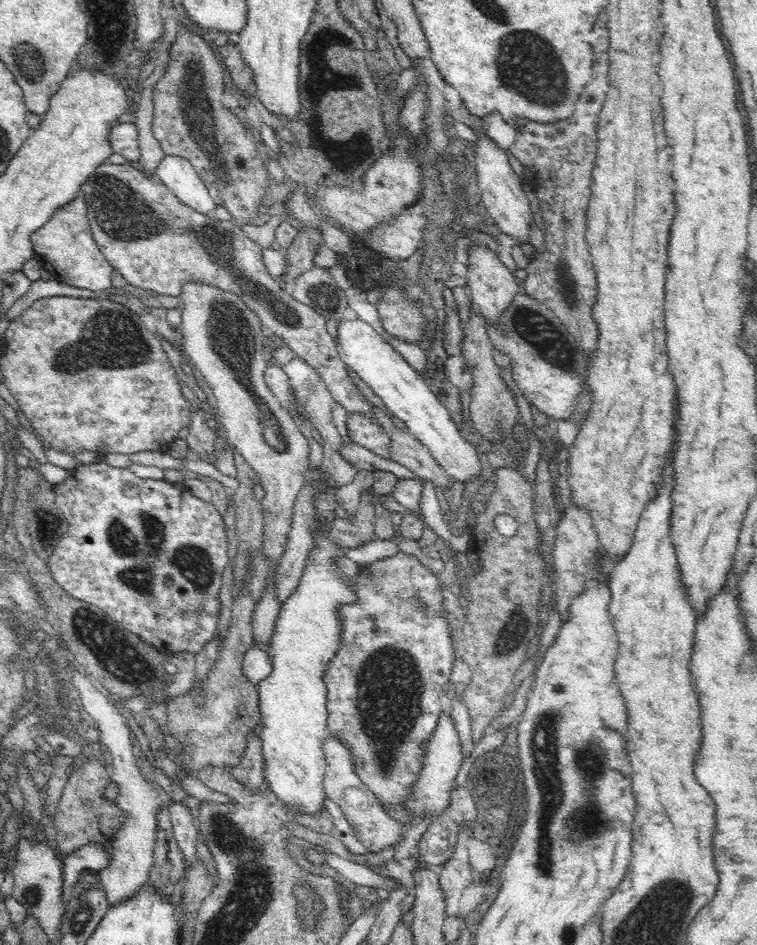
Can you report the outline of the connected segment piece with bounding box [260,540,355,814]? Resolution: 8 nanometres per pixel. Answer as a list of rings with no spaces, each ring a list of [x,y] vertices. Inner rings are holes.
[[[320,540],[320,550],[314,552],[309,561],[309,568],[301,583],[301,588],[294,596],[288,598],[286,610],[277,621],[276,634],[272,638],[272,652],[274,652],[274,672],[260,686],[260,704],[264,714],[264,757],[266,757],[266,776],[270,792],[278,798],[278,802],[288,805],[288,808],[298,813],[318,812],[324,800],[324,774],[326,774],[326,763],[324,756],[324,742],[328,740],[328,709],[327,709],[327,687],[323,682],[323,672],[327,668],[338,650],[341,641],[341,630],[339,621],[339,608],[355,601],[355,594],[350,584],[346,586],[340,578],[334,578],[330,572],[334,568],[332,558],[344,556],[342,548],[334,546],[328,540]]]

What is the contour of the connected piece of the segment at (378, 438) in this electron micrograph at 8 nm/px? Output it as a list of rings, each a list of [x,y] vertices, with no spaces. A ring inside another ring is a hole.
[[[348,412],[347,429],[351,442],[384,460],[394,461],[392,437],[390,433],[386,433],[376,417],[366,413]]]

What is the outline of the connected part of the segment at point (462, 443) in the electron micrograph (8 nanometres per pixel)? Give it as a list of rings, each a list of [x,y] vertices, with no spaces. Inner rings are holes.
[[[360,317],[354,320],[341,319],[335,334],[335,342],[340,358],[351,370],[358,372],[358,376],[374,390],[374,394],[382,398],[388,410],[396,412],[396,416],[408,426],[408,430],[430,448],[429,451],[434,454],[434,458],[440,460],[438,464],[442,464],[444,473],[461,482],[476,477],[480,472],[476,450],[460,436],[458,426],[440,403],[438,395],[430,390],[430,385],[382,333]]]

